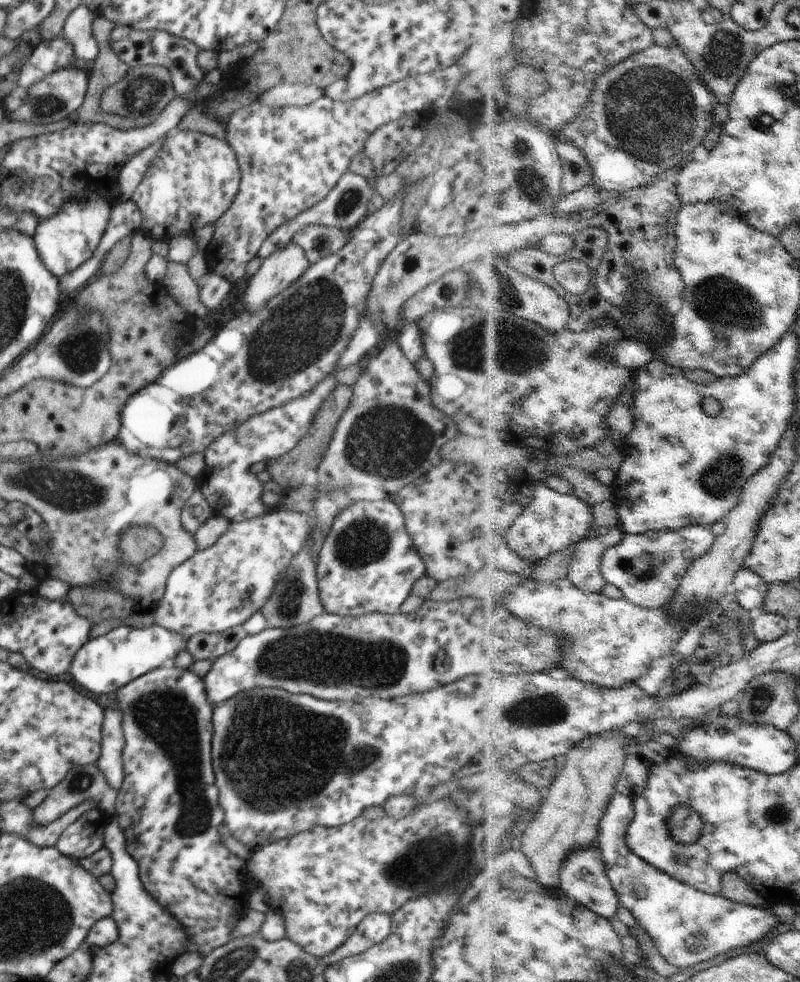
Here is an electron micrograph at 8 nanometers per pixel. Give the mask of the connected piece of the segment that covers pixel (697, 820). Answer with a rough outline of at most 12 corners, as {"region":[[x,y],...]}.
{"region":[[682,805],[671,818],[671,833],[685,845],[705,835],[700,811]]}

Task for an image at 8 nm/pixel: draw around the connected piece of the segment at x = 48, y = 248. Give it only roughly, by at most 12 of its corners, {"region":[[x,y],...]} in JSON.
{"region":[[70,199],[32,237],[55,277],[95,255],[111,202]]}

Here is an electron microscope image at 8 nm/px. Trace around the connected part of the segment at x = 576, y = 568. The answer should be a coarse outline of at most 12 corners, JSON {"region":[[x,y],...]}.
{"region":[[614,527],[576,544],[569,574],[583,591],[604,593],[606,553],[627,534]]}

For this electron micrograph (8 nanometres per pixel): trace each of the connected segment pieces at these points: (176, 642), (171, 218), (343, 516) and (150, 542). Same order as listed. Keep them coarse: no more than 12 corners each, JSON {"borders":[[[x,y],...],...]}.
{"borders":[[[156,624],[89,639],[68,671],[110,694],[186,651]],[[184,126],[131,200],[168,240],[214,224],[241,172],[226,142]],[[356,501],[316,562],[326,613],[393,615],[427,572],[401,508]],[[154,527],[121,536],[121,559],[139,566],[163,545]]]}

